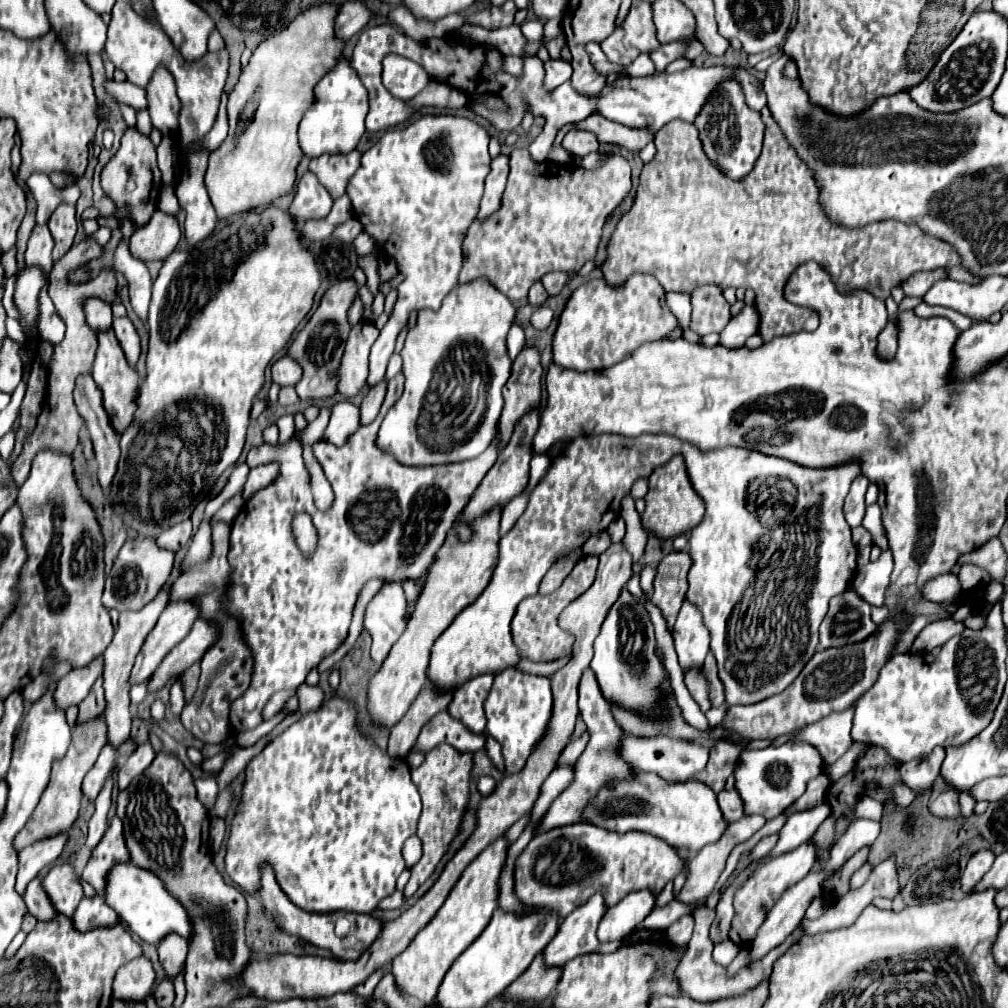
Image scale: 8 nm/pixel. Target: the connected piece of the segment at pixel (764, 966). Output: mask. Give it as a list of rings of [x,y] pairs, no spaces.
[[[707,906],[700,907],[693,913],[695,919],[693,935],[688,943],[685,957],[681,959],[681,965],[677,965],[677,981],[681,981],[681,993],[687,995],[687,997],[691,997],[691,999],[697,999],[697,1001],[715,1001],[715,999],[721,999],[721,997],[741,995],[741,993],[753,989],[755,985],[759,985],[759,981],[763,981],[763,979],[767,979],[767,977],[771,975],[773,963],[789,949],[789,945],[797,943],[797,939],[801,939],[801,937],[805,935],[803,929],[797,927],[797,929],[785,939],[785,943],[781,943],[777,949],[771,949],[769,955],[765,955],[761,961],[753,963],[749,969],[747,969],[747,967],[741,969],[737,977],[729,979],[729,977],[725,975],[725,967],[717,965],[712,957],[714,943],[711,943],[709,931],[715,916],[716,911]]]

